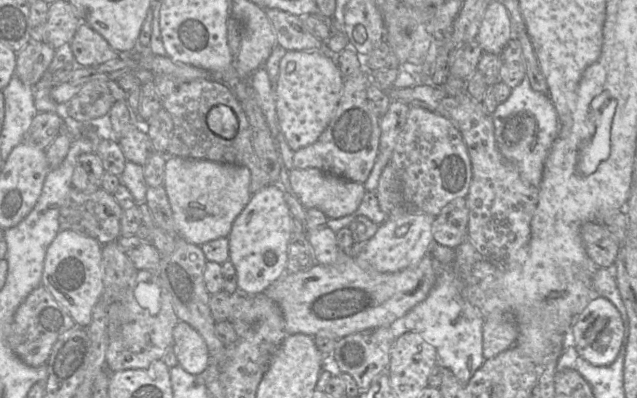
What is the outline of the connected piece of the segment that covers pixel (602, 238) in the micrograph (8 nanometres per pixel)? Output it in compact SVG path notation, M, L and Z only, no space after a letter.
M585 222L580 229L585 252L598 268L609 268L615 263L620 242L596 222Z

